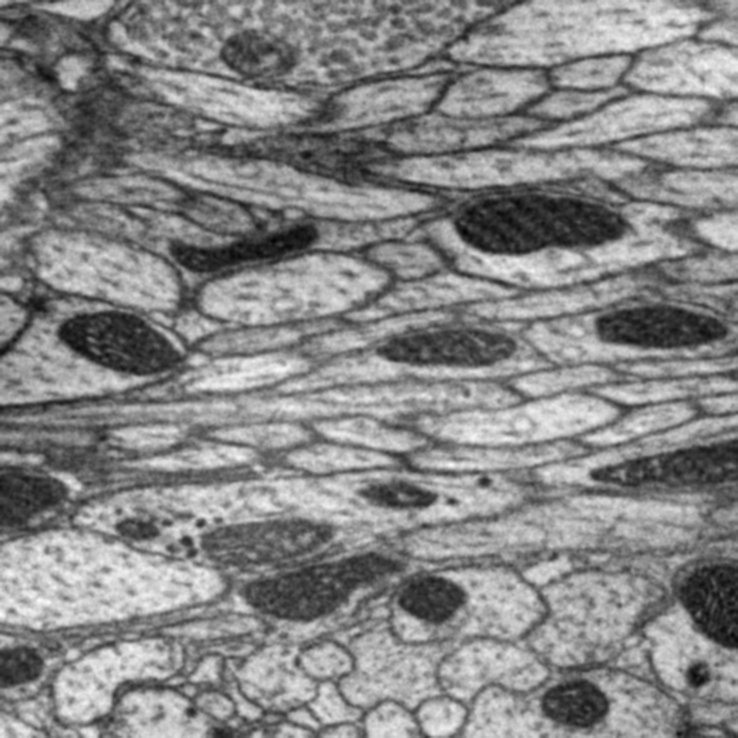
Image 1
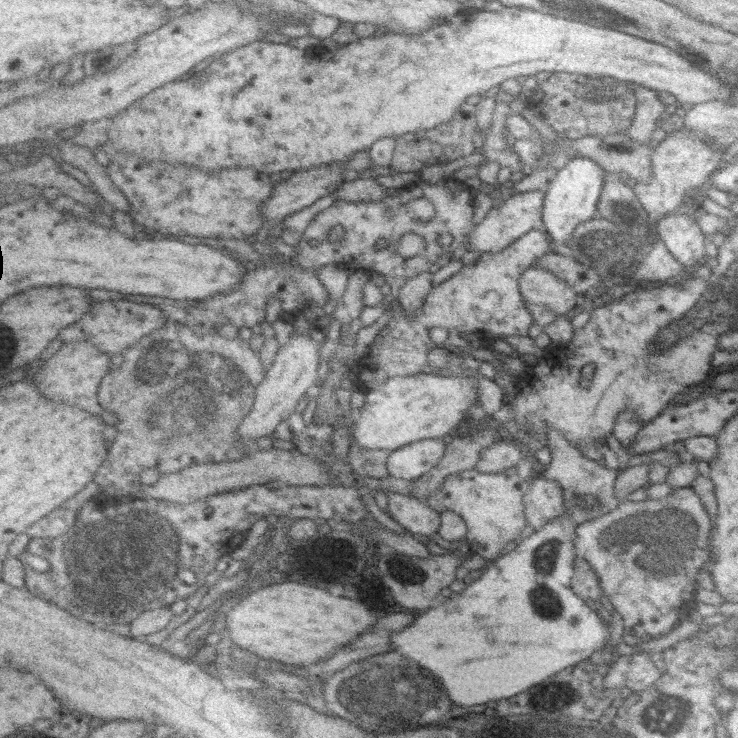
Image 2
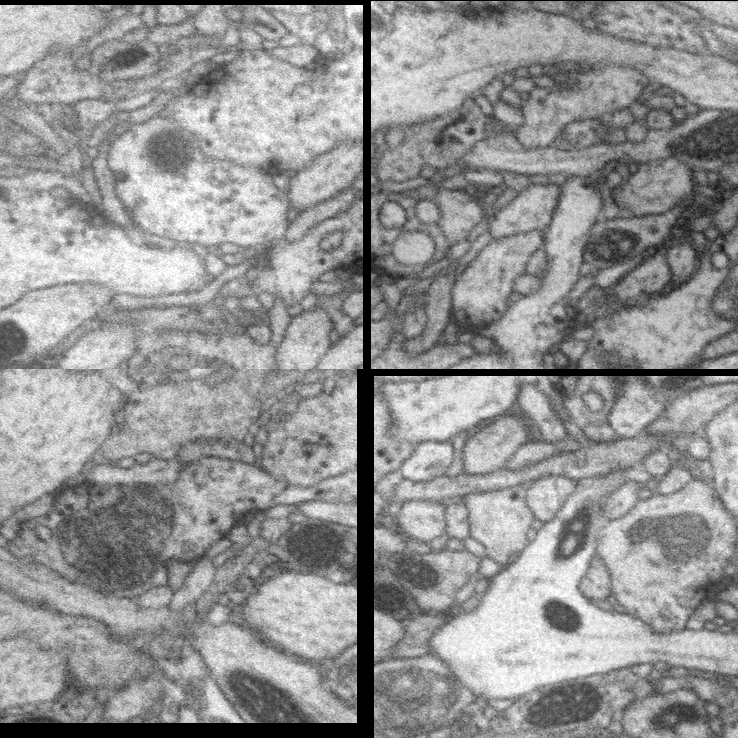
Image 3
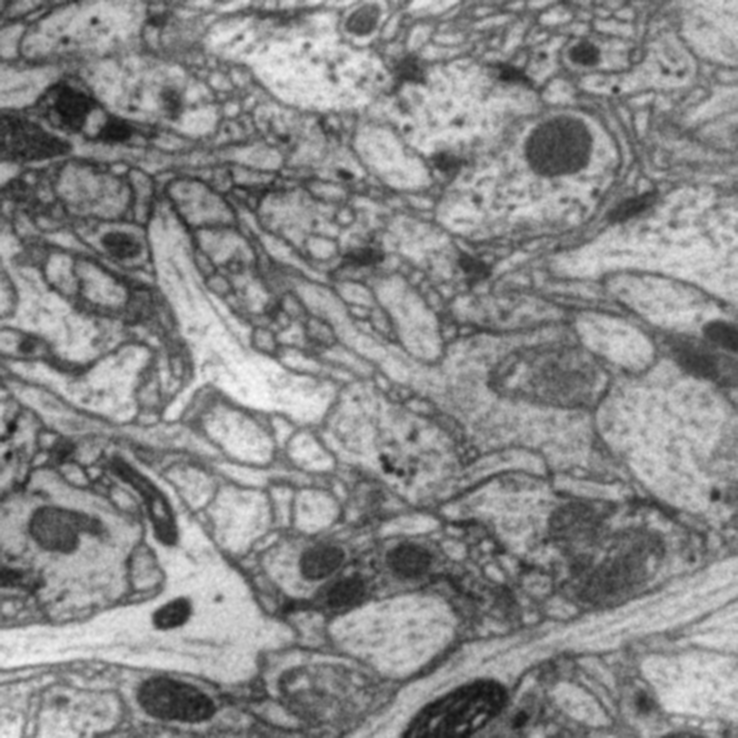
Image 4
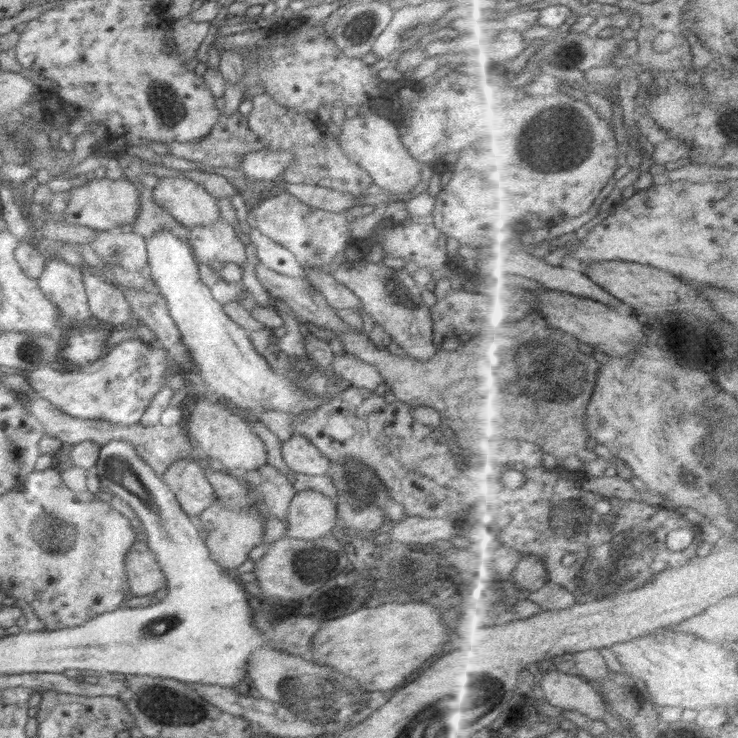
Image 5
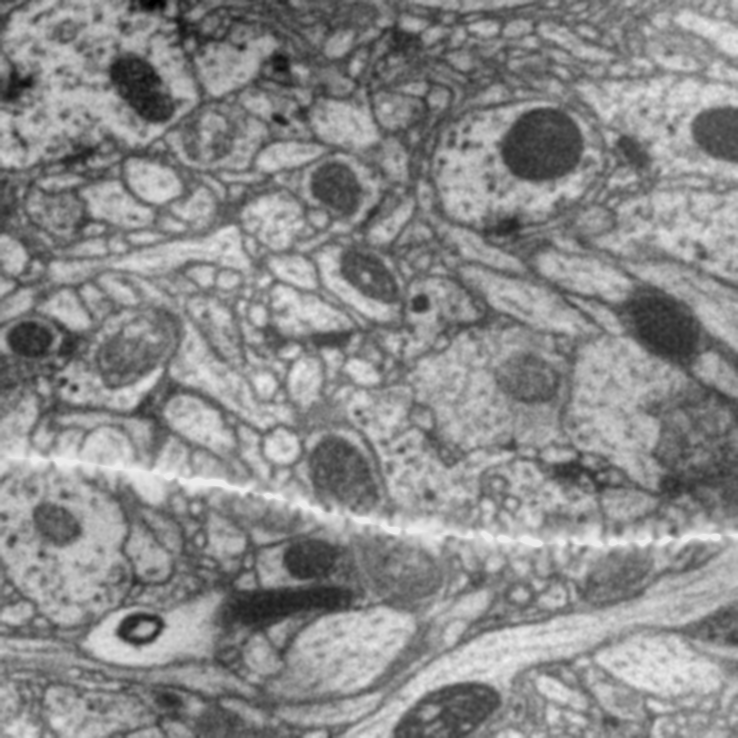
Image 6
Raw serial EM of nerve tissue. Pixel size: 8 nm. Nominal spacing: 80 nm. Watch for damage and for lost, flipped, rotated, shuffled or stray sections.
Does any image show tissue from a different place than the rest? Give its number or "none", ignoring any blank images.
1

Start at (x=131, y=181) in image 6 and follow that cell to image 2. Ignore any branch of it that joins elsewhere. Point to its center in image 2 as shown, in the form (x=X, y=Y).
(x=515, y=215)

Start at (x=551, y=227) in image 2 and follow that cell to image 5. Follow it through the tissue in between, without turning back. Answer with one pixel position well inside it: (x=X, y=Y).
(x=222, y=351)

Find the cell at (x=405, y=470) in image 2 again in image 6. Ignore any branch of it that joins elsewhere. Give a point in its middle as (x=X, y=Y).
(x=283, y=446)

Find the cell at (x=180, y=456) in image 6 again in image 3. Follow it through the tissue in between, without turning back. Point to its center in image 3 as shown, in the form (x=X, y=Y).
(x=546, y=497)

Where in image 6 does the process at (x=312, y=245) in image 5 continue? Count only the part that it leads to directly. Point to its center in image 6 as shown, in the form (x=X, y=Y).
(x=277, y=219)

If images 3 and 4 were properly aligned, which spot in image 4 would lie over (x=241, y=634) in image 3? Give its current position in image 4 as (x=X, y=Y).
(x=484, y=649)

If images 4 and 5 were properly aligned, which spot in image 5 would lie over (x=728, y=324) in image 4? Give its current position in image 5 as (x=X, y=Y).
(x=728, y=318)

